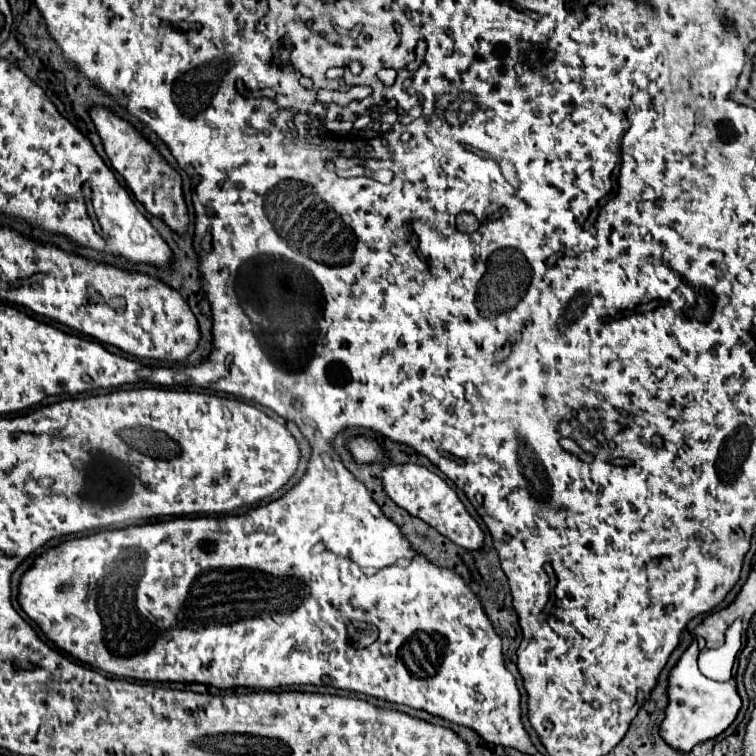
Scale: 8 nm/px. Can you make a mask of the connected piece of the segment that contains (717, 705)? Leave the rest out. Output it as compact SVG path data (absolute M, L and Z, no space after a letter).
M687 652L671 668L667 696L669 704L665 708L665 718L659 726L659 734L673 750L679 750L683 754L691 752L693 746L697 746L699 742L719 736L735 720L741 708L741 698L735 688L735 678L727 682L713 682L705 678L697 670L697 654L687 654Z

